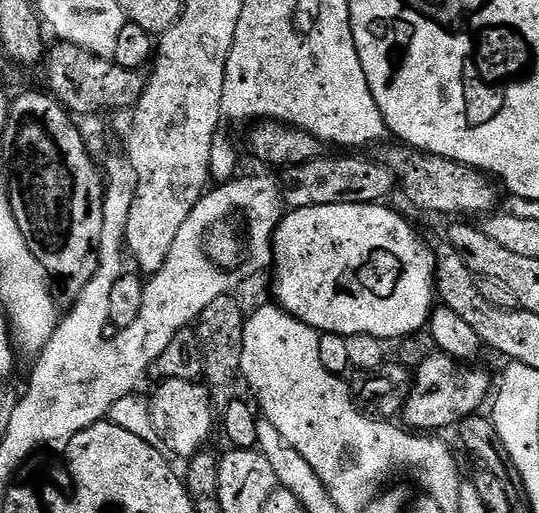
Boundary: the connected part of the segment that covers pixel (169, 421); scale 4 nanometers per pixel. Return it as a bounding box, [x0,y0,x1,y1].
[150,380,217,460]

